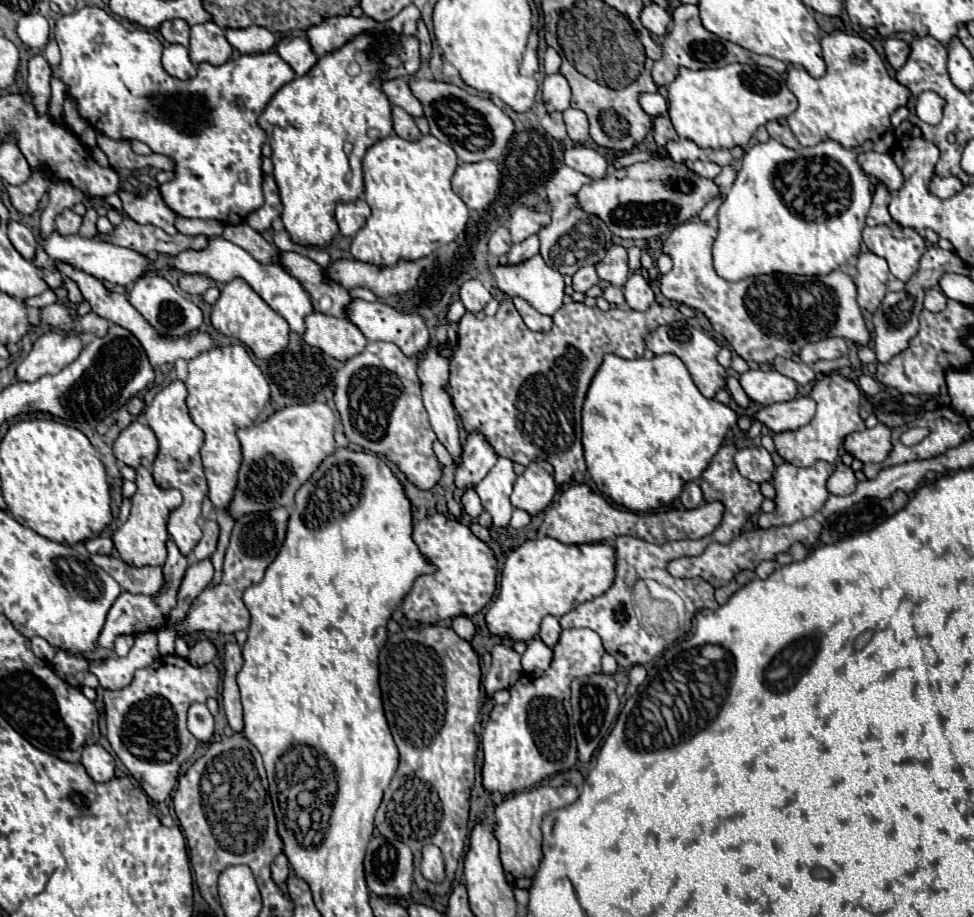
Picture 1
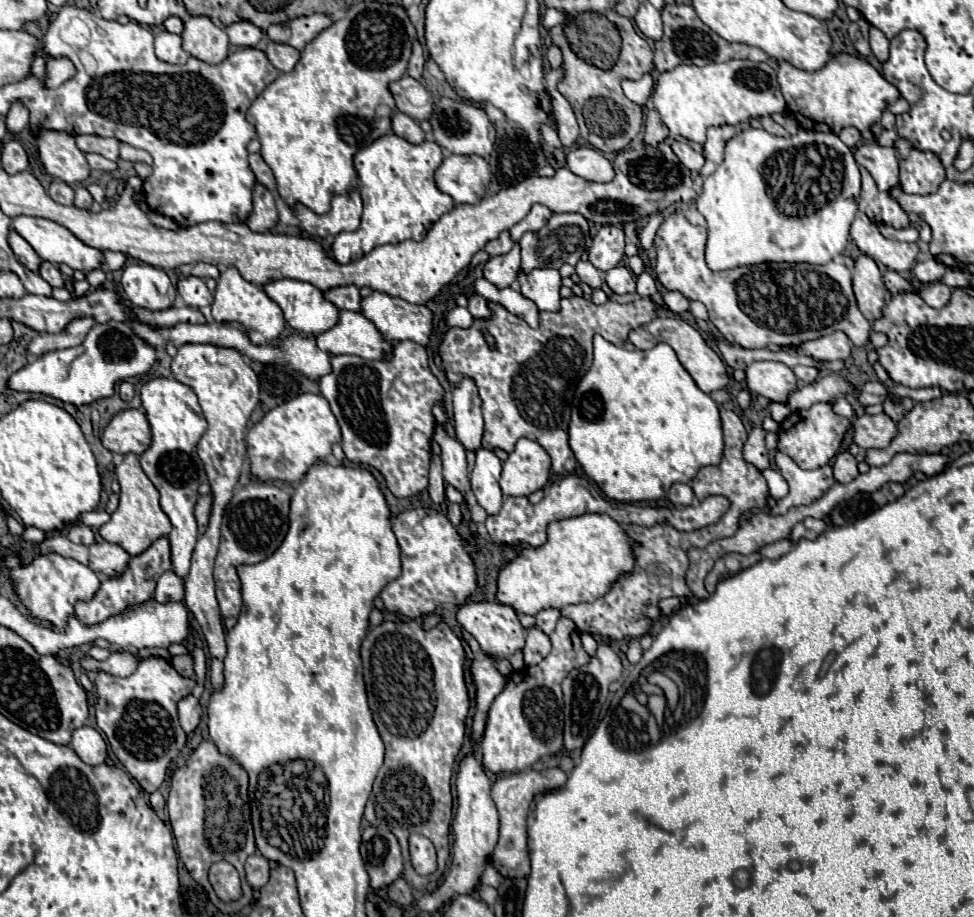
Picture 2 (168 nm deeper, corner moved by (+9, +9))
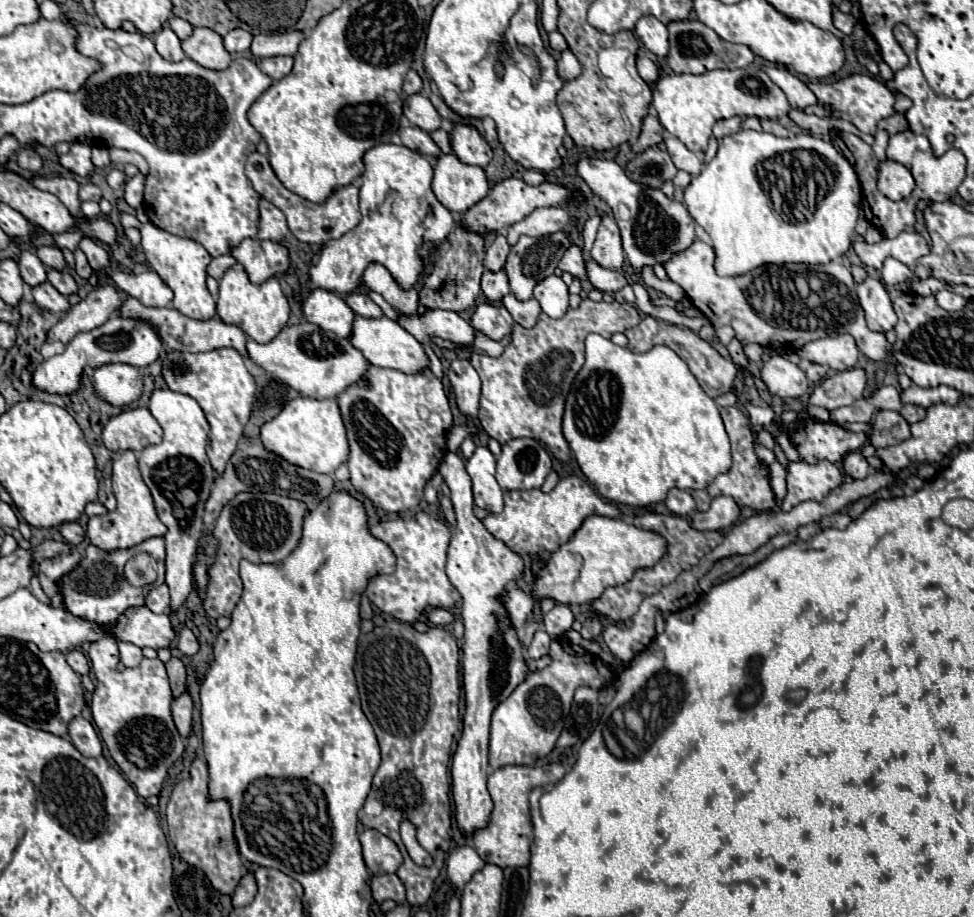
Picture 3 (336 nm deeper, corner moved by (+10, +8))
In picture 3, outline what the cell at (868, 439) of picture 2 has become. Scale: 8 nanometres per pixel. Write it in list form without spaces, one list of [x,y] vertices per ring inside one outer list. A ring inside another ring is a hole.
[[[880,411],[872,423],[870,443],[878,447],[890,447],[910,437],[910,425],[898,411]]]

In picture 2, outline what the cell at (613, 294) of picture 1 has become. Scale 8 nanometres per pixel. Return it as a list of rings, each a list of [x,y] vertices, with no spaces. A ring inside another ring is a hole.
[[[579,260],[577,266],[575,266],[575,272],[577,272],[579,278],[581,278],[585,284],[589,284],[591,288],[601,288],[601,284],[603,284],[601,274],[599,274],[599,270],[597,270],[591,262]]]

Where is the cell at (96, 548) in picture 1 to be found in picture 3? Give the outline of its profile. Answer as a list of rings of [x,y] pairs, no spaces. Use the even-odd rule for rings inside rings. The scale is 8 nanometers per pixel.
[[[62,523],[60,535],[64,537],[64,541],[68,541],[72,545],[80,545],[84,539],[84,529],[78,523]]]

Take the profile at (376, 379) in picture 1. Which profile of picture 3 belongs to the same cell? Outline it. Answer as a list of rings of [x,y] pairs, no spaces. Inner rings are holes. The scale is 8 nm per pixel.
[[[372,365],[362,383],[350,385],[338,397],[338,405],[350,441],[350,459],[346,465],[350,469],[350,481],[354,489],[362,497],[370,499],[376,509],[384,509],[388,513],[400,513],[418,507],[424,485],[438,471],[440,461],[448,451],[446,433],[452,427],[452,411],[440,379],[434,377],[430,369],[418,375],[406,375],[396,369],[382,369]]]

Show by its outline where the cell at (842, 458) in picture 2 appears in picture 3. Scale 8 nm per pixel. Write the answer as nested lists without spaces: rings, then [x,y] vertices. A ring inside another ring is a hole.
[[[854,451],[844,457],[844,473],[850,475],[852,479],[864,479],[868,471],[870,471],[870,465],[860,451]]]

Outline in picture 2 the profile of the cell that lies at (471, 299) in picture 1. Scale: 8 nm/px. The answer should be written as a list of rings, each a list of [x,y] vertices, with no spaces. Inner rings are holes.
[[[475,292],[469,294],[467,300],[467,310],[475,316],[475,318],[487,318],[489,316],[489,308],[487,308],[487,300],[483,296],[477,296]]]

